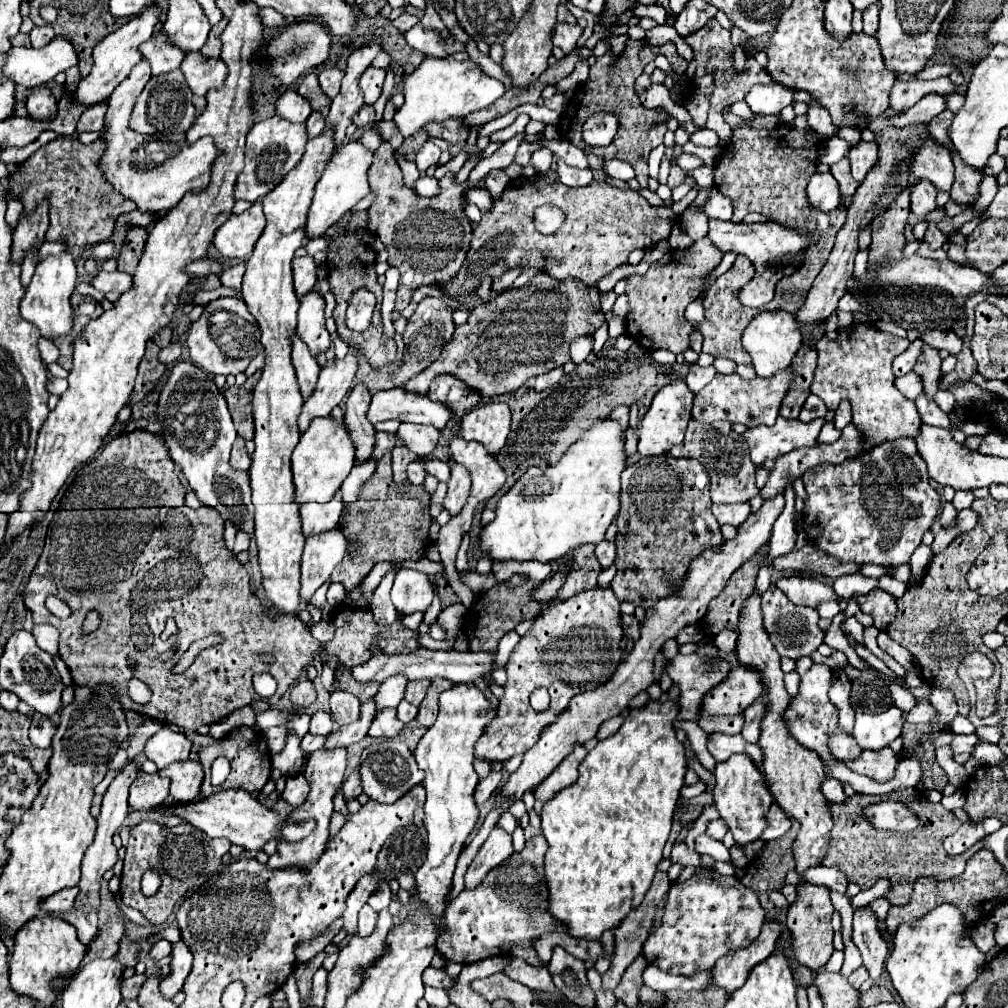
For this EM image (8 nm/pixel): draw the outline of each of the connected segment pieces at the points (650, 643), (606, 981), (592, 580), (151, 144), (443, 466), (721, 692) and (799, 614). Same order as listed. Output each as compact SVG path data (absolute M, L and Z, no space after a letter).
M780 494L774 496L774 498L770 498L770 500L766 500L762 504L762 508L756 514L752 514L738 528L738 536L734 540L726 540L722 544L720 552L706 550L702 556L698 556L696 560L692 560L688 576L684 580L684 586L682 586L680 594L664 598L654 608L646 610L646 622L640 628L640 640L634 644L628 660L618 664L614 676L606 684L598 686L592 692L584 692L584 694L578 694L576 698L572 698L570 708L564 710L554 724L550 724L548 728L544 728L540 740L524 754L524 762L518 766L516 772L512 772L510 780L502 788L502 792L500 792L498 800L496 800L496 806L500 806L500 802L504 798L512 796L512 794L516 796L516 800L522 800L522 794L528 788L536 788L566 758L566 754L574 748L576 742L584 744L586 740L594 738L596 732L598 732L598 728L600 728L600 724L604 720L618 716L624 708L628 708L628 702L640 690L646 690L654 682L654 674L652 674L654 672L654 656L662 650L662 644L666 640L670 640L670 638L676 638L678 632L684 626L696 624L706 614L708 602L712 598L716 598L724 590L724 586L726 586L728 578L732 576L732 572L738 570L742 562L746 562L748 558L752 558L754 552L762 544L766 544L766 540L770 536L770 530L772 530L772 524L780 516L782 508L784 508L784 496L780 496Z
M658 872L644 902L638 910L632 910L628 918L614 930L614 956L610 960L610 968L602 974L602 988L616 988L624 970L636 960L642 952L642 944L648 938L648 930L652 928L652 920L656 914L658 902L666 896L670 886L670 878L666 872Z
M584 544L572 550L572 570L566 578L566 584L560 588L558 598L570 598L574 594L580 594L584 590L592 590L596 586L596 578L602 570L600 562L594 556L594 544Z
M138 62L132 72L116 86L116 90L108 98L108 112L106 112L106 130L102 132L102 138L108 142L108 150L102 156L100 168L104 170L108 182L126 198L132 198L140 210L156 210L156 212L168 212L172 210L186 192L198 194L200 190L206 190L210 182L212 162L220 154L220 150L214 146L214 140L210 136L200 138L194 144L186 142L184 134L174 136L174 144L168 140L154 140L146 134L138 134L128 128L128 120L132 114L132 106L140 92L144 90L144 84L150 80L148 62Z
M424 458L422 464L424 464L424 470L430 476L436 476L440 482L448 482L448 478L450 478L450 466L446 462L432 460L432 458Z
M736 666L732 668L732 674L716 686L716 690L710 690L704 696L704 710L700 710L700 718L714 714L740 714L760 696L760 692L760 674L746 666Z
M770 586L762 594L762 614L764 614L764 628L770 634L770 640L780 656L798 660L802 656L810 656L818 650L818 646L824 642L824 630L818 626L818 612L806 606L792 604L780 590Z

